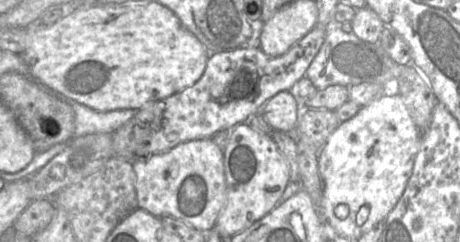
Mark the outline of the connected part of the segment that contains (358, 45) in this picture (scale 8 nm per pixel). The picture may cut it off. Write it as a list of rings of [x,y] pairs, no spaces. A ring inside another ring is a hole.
[[[329,22],[324,42],[306,71],[306,77],[317,90],[332,85],[351,86],[361,83],[378,83],[392,88],[392,82],[401,75],[405,66],[395,62],[379,43],[361,40],[353,33],[341,29],[341,23]]]

